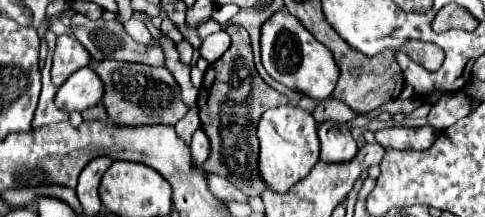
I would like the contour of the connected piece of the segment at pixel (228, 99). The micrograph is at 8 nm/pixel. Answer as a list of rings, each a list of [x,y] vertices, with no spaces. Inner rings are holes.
[[[226,24],[224,28],[232,44],[230,48],[218,58],[214,64],[208,66],[200,92],[198,92],[198,110],[200,110],[200,122],[202,130],[208,134],[212,142],[212,154],[204,162],[204,168],[210,172],[216,172],[230,180],[236,188],[240,188],[246,196],[260,196],[266,186],[260,182],[258,176],[258,138],[256,138],[256,126],[260,116],[276,108],[280,104],[286,104],[288,98],[274,88],[270,88],[256,72],[254,60],[252,60],[252,48],[248,32],[238,24]]]

